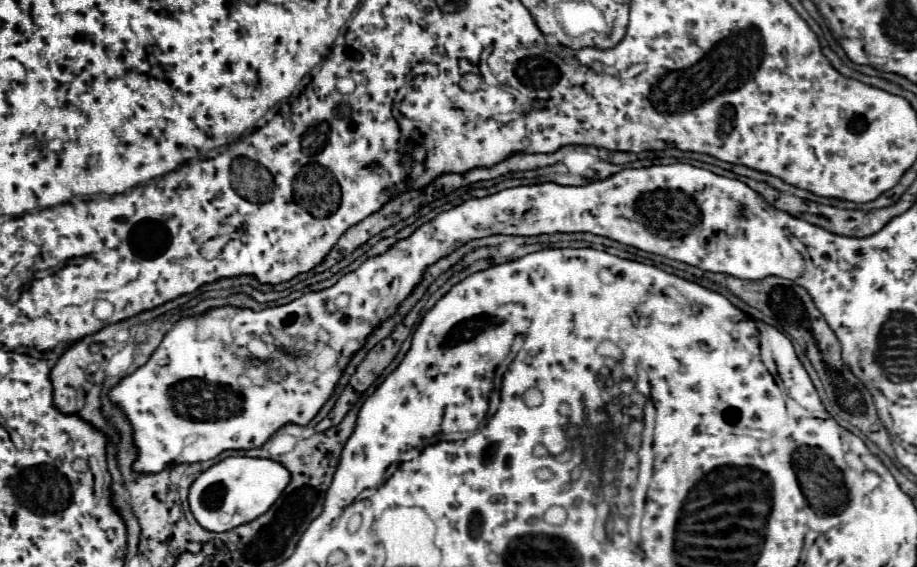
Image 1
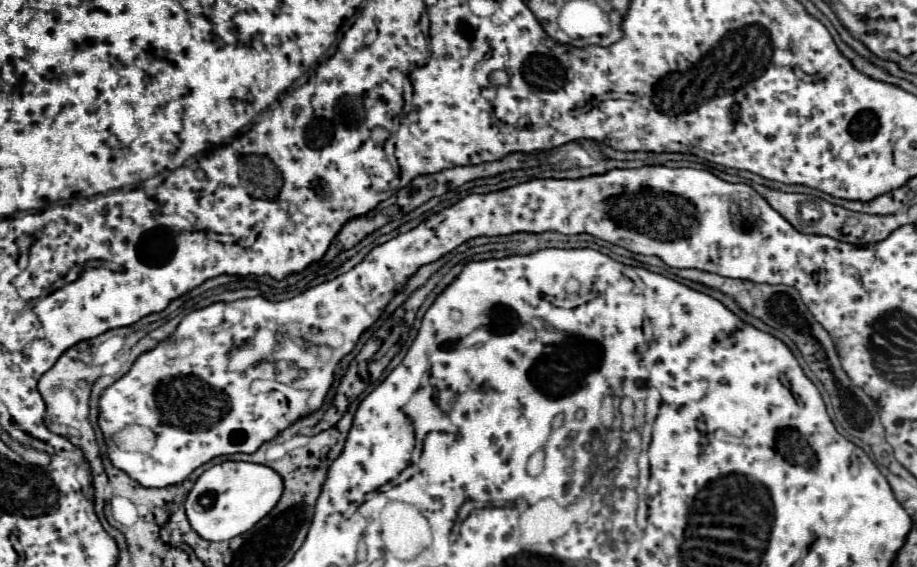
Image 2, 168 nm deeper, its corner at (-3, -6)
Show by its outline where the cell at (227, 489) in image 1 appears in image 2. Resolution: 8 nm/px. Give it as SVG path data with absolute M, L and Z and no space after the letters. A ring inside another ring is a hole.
M224 461L206 469L194 483L186 497L184 509L192 529L206 541L228 541L252 529L262 517L266 517L278 503L284 491L280 475L258 463Z

